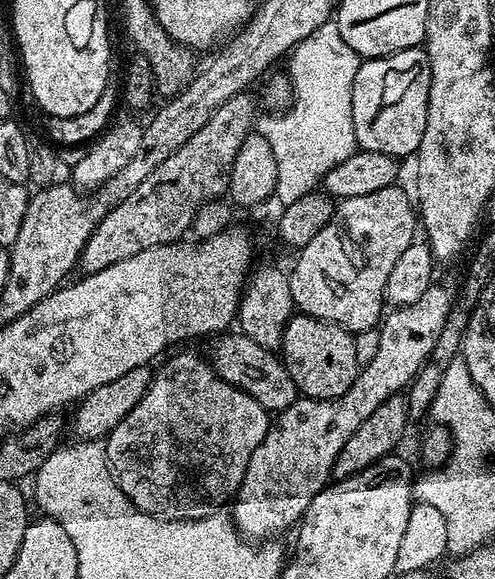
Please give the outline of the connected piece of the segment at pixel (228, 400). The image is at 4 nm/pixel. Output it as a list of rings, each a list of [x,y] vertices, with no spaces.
[[[188,363],[185,367],[170,372],[169,375],[157,374],[153,378],[152,384],[148,386],[148,392],[136,402],[134,407],[130,409],[130,413],[126,413],[126,417],[122,421],[118,421],[116,428],[108,432],[106,436],[108,468],[112,470],[112,476],[118,489],[122,489],[124,496],[137,509],[145,511],[148,515],[155,515],[157,519],[203,519],[204,516],[213,514],[219,508],[216,506],[228,494],[229,498],[239,488],[246,473],[246,465],[250,461],[254,449],[258,449],[258,445],[266,437],[270,426],[269,412],[264,411],[262,405],[258,405],[258,401],[254,401],[254,397],[250,397],[245,391],[240,391],[238,388],[230,386],[226,381],[222,381],[211,366],[201,363]]]

